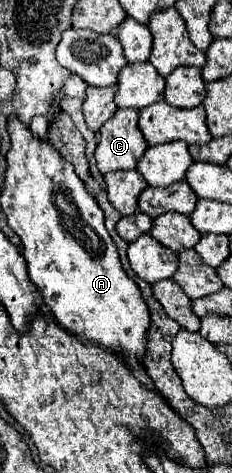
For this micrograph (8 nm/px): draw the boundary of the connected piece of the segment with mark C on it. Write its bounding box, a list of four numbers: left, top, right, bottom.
[95,109,147,173]

